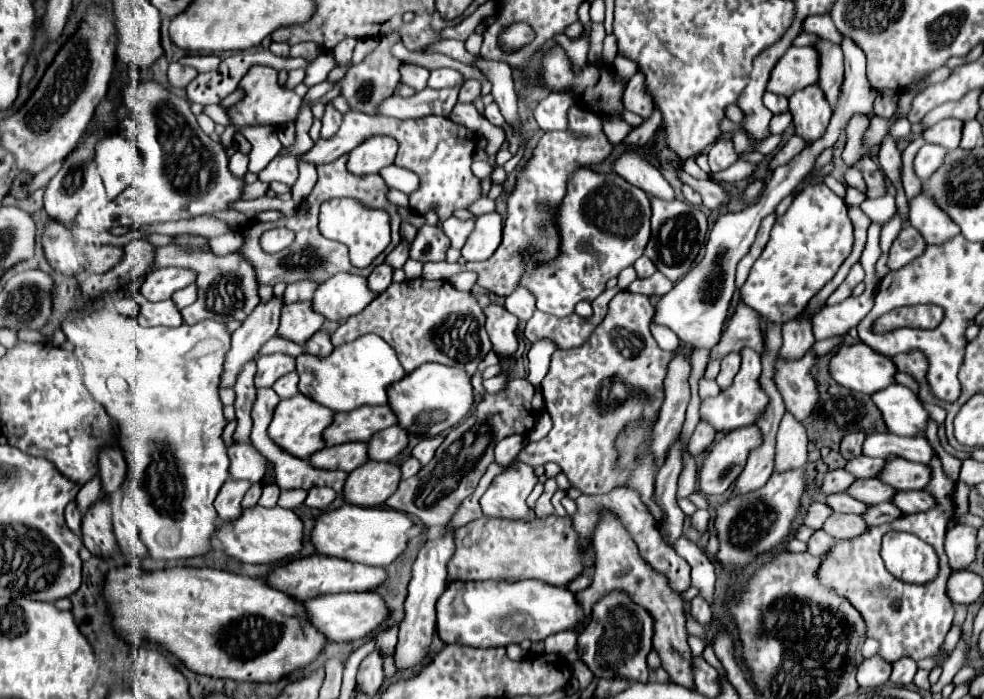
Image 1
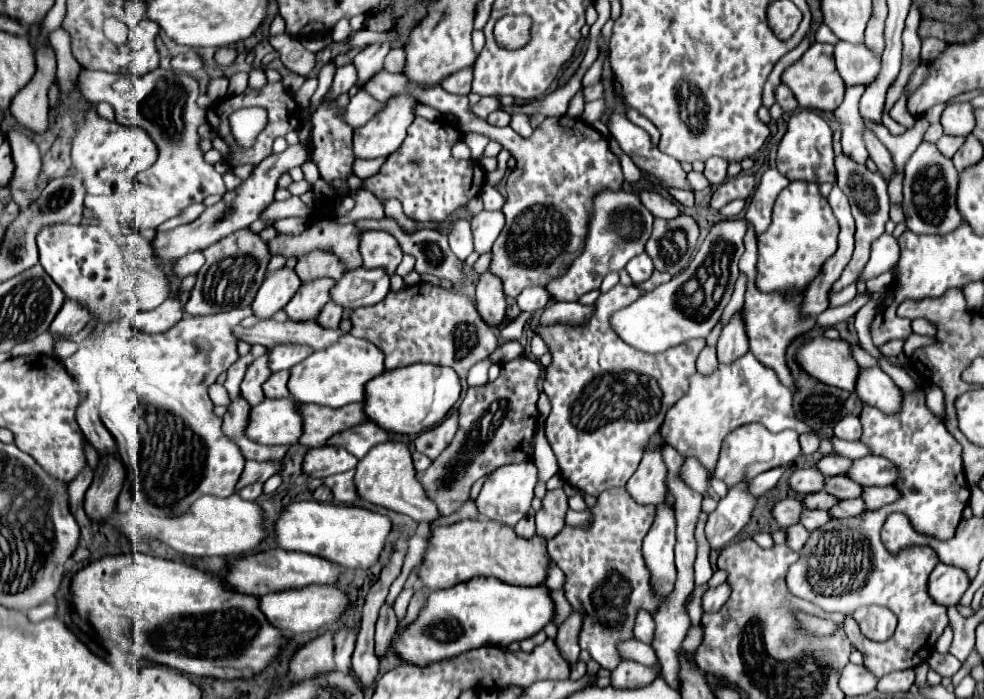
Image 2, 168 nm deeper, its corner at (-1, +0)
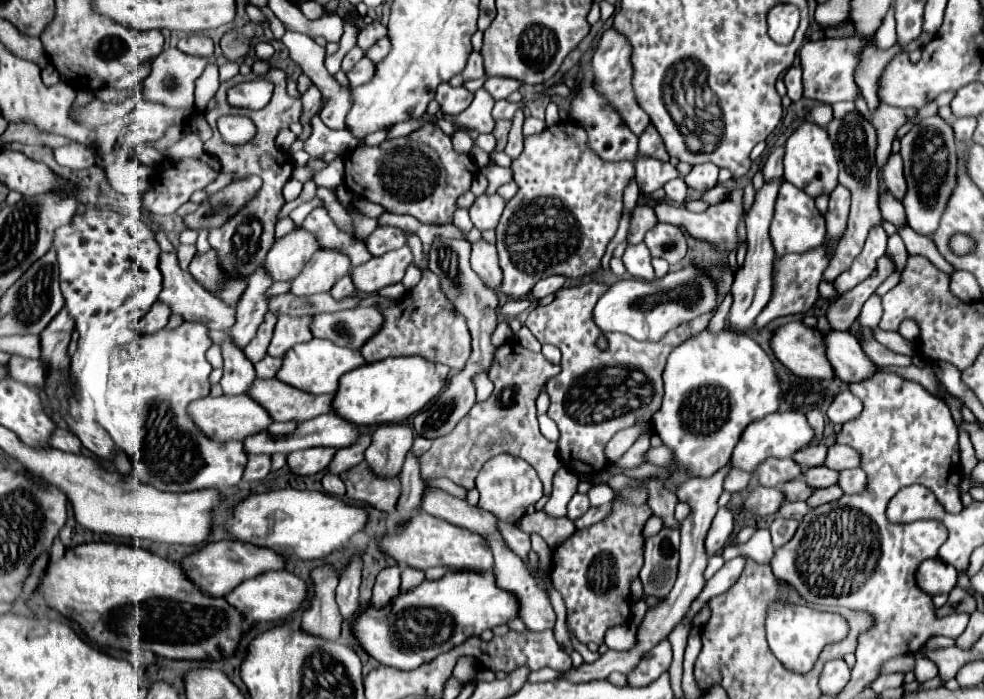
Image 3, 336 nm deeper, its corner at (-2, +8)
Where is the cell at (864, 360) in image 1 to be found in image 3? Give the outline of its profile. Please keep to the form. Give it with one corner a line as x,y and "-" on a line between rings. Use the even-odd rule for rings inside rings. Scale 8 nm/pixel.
789,322
775,332
771,348
793,374
805,378
835,378
835,370
827,358
825,336
817,328
809,328
803,322

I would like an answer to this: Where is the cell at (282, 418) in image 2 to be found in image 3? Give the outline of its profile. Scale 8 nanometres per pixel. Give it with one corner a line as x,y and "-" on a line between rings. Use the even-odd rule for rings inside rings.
219,396
219,398
201,398
189,406
191,418
201,426
203,434
217,442
227,442
227,440
245,440
247,436
259,434
261,430
267,430
273,424
271,414
255,402
251,396

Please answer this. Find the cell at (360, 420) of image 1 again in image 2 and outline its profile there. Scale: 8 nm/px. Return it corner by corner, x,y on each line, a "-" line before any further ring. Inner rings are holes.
296,402
296,404
298,404
298,410
302,412
300,416
304,418
304,434
300,436
300,444
306,448
324,446
332,434
366,422
362,404
348,404
342,408
312,406
302,402

